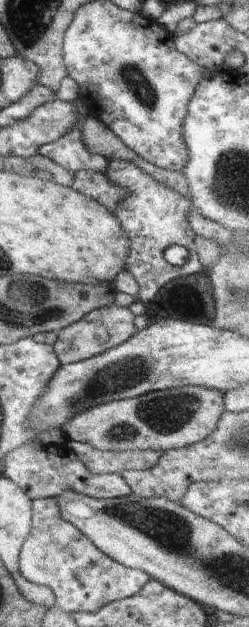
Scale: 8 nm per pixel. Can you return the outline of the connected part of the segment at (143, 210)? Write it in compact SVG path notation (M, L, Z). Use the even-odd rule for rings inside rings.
M108 158L108 166L104 174L110 178L110 182L114 182L114 186L126 190L126 198L122 198L118 210L114 210L114 218L122 225L122 232L126 232L126 238L130 242L130 250L126 256L126 270L138 283L138 301L152 302L167 282L200 274L202 270L206 270L196 252L194 244L196 234L188 222L191 204L182 194L178 194L174 188L156 182L150 174L142 172L130 160ZM173 244L184 246L188 250L187 262L182 266L172 265L164 257L166 248Z

